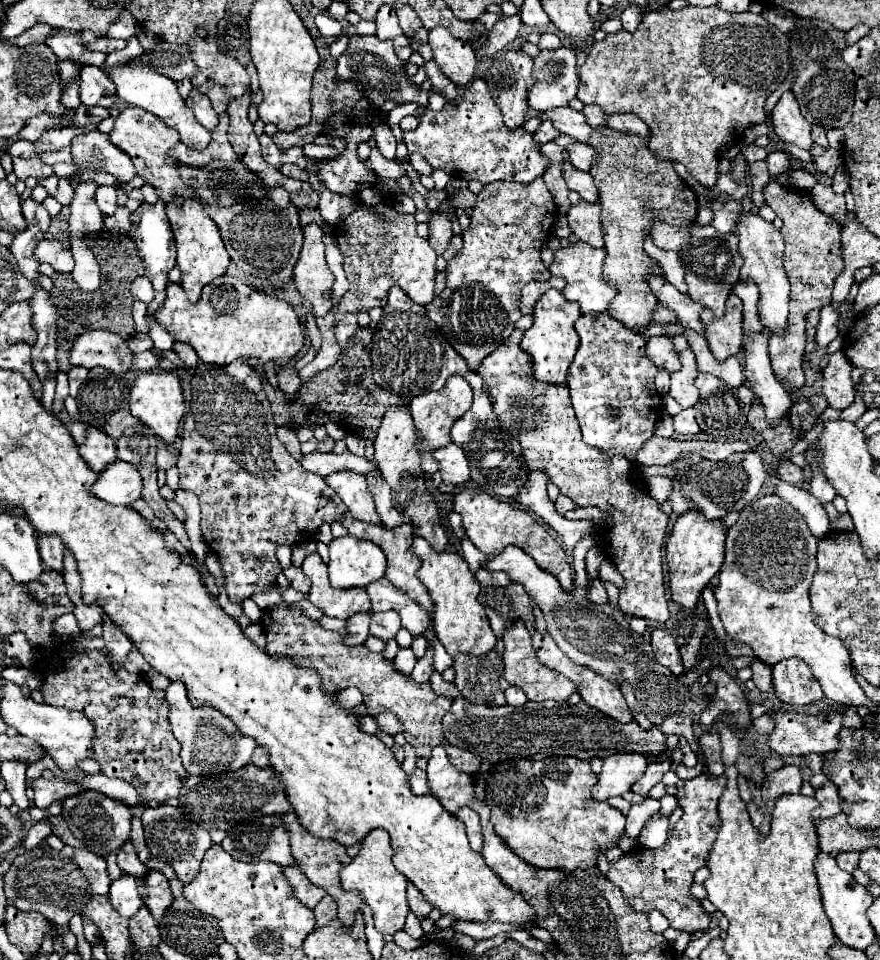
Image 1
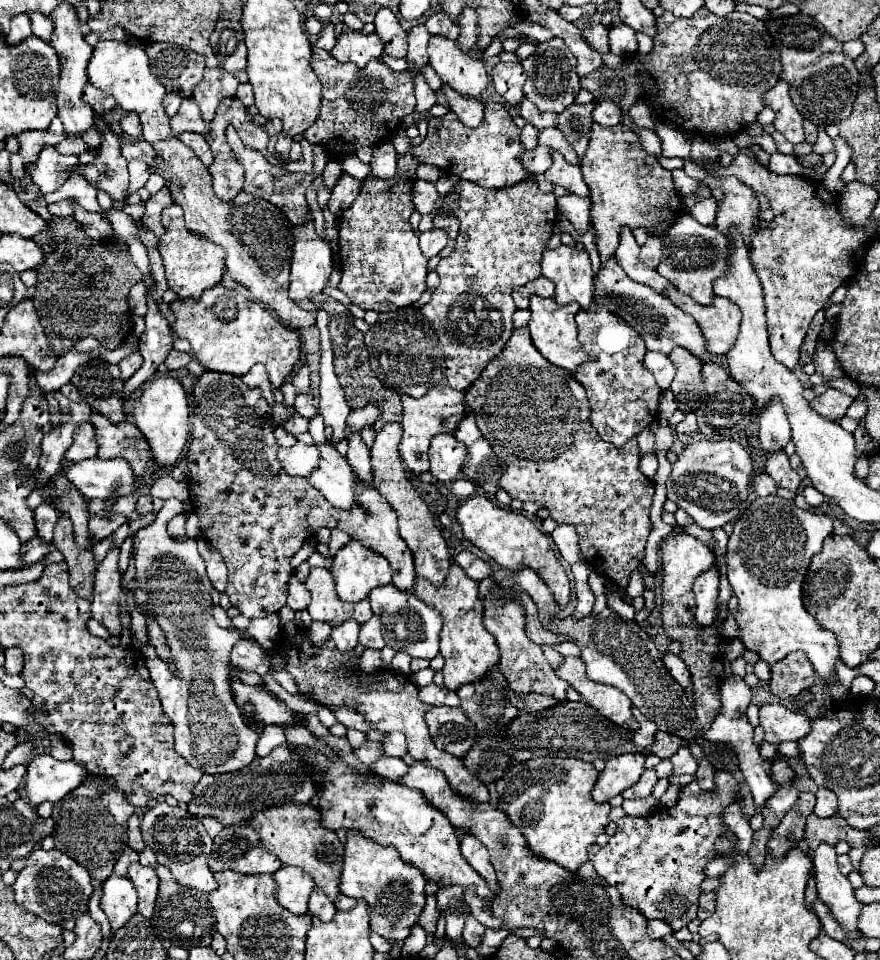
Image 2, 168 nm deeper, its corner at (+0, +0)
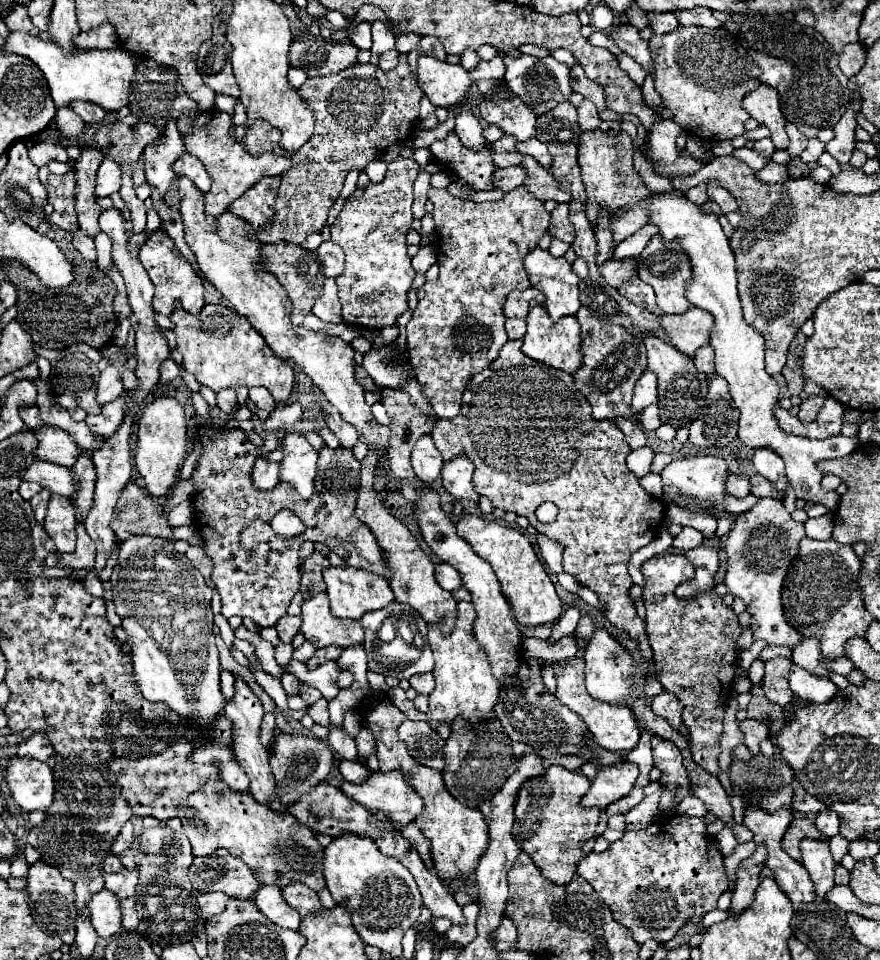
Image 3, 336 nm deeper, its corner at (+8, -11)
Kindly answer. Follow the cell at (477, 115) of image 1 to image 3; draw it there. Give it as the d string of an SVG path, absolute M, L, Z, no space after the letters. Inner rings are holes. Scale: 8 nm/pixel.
M454 131L448 133L446 139L434 141L430 151L444 173L450 177L462 177L464 183L478 191L492 189L492 173L496 165L492 161L492 149L486 147L482 151L466 149Z

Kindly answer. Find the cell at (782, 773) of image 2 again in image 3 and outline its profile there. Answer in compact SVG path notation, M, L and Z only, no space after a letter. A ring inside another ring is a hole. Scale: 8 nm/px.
M796 787L794 789L794 801L792 801L794 811L798 813L820 813L826 809L826 805L822 801L818 801L816 797L812 797L806 789Z

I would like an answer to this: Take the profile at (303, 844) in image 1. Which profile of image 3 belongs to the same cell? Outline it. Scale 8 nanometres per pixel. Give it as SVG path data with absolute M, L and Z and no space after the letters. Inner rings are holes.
M206 781L184 799L184 805L184 811L178 811L178 817L182 825L188 827L194 857L206 857L218 847L224 847L234 857L242 859L264 885L282 887L300 881L314 891L324 889L324 849L318 845L316 835L310 829L302 829L304 825L290 813L272 813L266 805L256 803L250 793L232 791L224 781Z

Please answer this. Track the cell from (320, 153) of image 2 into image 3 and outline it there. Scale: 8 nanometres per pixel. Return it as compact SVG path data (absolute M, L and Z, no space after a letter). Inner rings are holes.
M281 176L264 177L248 193L238 197L228 205L228 211L236 217L248 221L254 229L262 229L272 215L272 205L281 185Z

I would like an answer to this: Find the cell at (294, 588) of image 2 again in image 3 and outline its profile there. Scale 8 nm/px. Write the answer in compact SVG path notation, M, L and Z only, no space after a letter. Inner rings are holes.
M284 615L284 617L276 623L276 629L278 629L278 637L280 637L280 641L282 641L282 643L292 643L292 639L296 637L296 633L300 631L300 623L302 623L300 617Z

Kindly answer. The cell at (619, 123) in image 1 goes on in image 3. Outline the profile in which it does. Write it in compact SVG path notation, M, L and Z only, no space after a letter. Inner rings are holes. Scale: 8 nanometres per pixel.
M584 99L578 105L578 127L580 131L594 131L600 125L600 117L598 117L598 109L596 105L592 105L592 101Z

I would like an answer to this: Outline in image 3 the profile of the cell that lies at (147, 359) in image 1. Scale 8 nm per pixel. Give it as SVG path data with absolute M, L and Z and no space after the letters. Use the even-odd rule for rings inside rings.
M134 357L128 359L128 363L124 365L124 369L118 369L118 367L108 367L106 371L100 373L100 379L98 379L98 393L96 393L96 401L98 405L106 405L114 399L120 397L120 393L124 391L122 387L122 373L124 371L132 371L136 367L136 361Z

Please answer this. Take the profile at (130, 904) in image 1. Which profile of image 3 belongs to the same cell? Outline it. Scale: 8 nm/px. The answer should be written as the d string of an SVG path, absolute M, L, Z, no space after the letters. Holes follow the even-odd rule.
M106 889L94 893L88 899L88 911L90 911L90 921L100 937L112 937L118 933L120 925L120 905L116 903L116 897L108 893Z

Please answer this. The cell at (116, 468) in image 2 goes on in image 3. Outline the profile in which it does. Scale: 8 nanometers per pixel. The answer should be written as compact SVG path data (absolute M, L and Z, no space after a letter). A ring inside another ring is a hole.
M36 459L20 477L22 481L36 481L42 487L48 487L56 495L70 497L76 491L76 481L72 479L72 473L60 465L40 461Z

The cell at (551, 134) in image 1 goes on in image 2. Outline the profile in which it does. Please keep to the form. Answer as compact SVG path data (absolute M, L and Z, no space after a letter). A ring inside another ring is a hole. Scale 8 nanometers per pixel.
M526 124L524 128L522 128L522 144L524 144L524 148L526 150L532 150L534 146L536 146L536 140L538 140L538 130L532 126L532 124Z

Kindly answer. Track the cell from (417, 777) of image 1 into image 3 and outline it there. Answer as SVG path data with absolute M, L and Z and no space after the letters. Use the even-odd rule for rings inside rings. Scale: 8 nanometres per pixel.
M340 761L340 765L338 765L338 769L340 769L340 773L342 773L342 777L346 779L346 781L350 781L350 783L360 783L360 781L366 781L368 779L368 769L364 769L364 765L360 765L360 763L356 763L356 761Z

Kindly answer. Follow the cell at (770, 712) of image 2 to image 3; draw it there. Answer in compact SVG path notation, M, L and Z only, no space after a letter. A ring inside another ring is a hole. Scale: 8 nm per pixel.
M744 719L744 721L738 721L738 727L740 731L744 733L744 745L748 747L748 751L752 755L756 755L760 751L760 741L768 739L768 727L756 719Z

